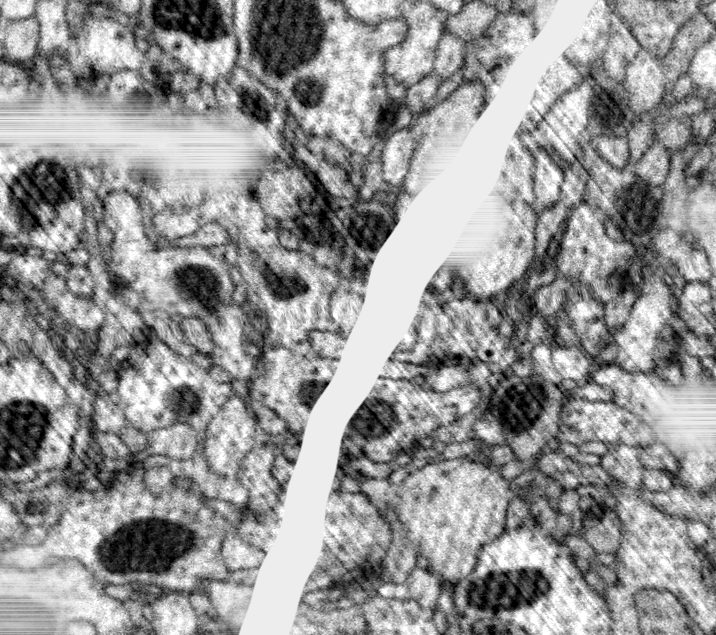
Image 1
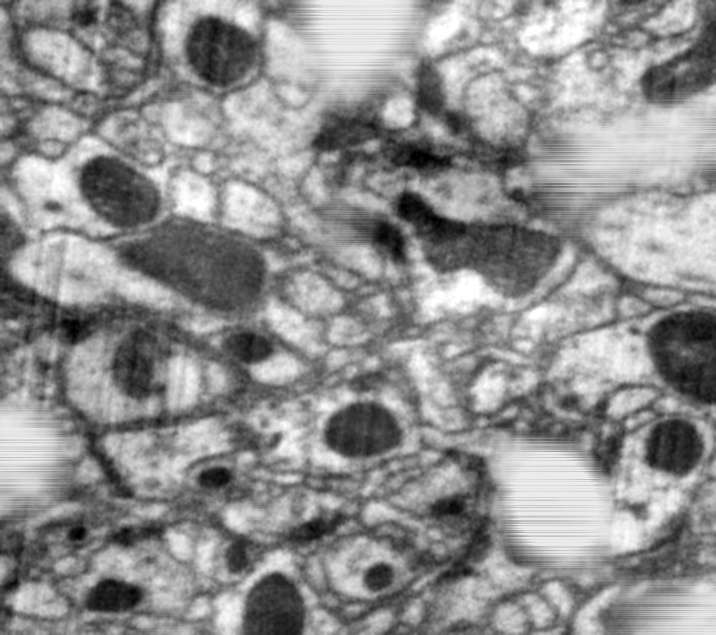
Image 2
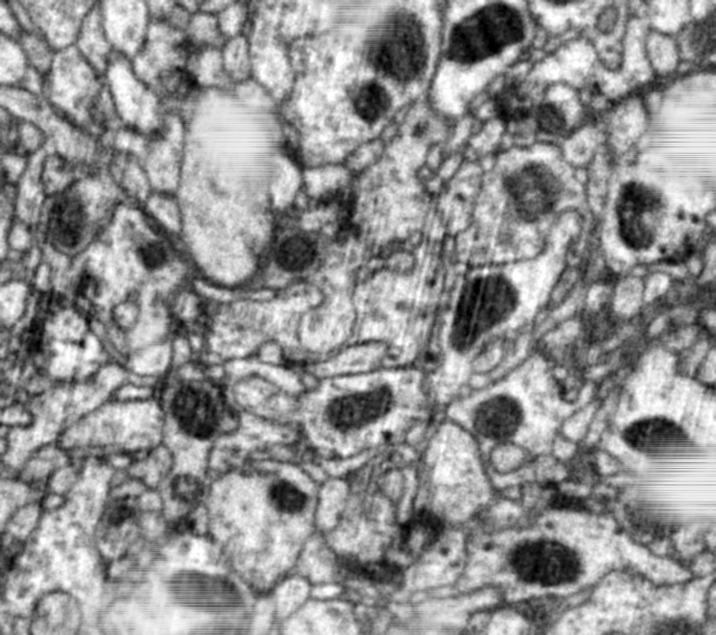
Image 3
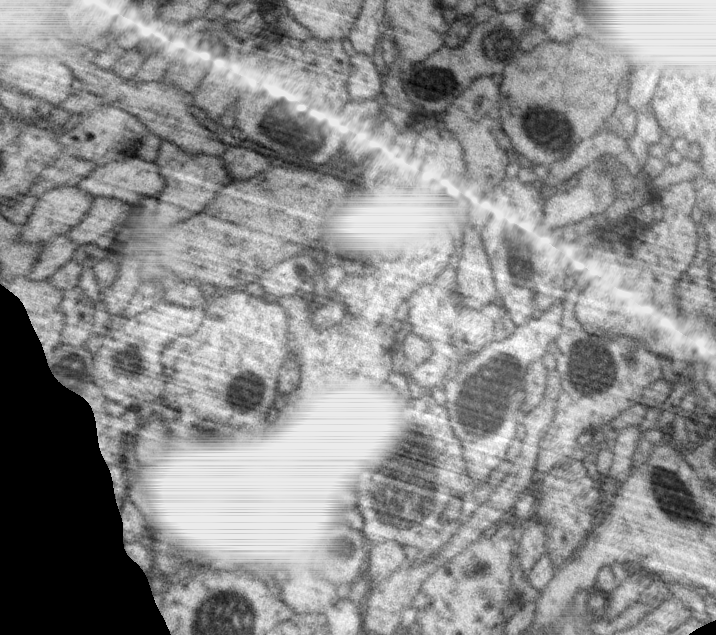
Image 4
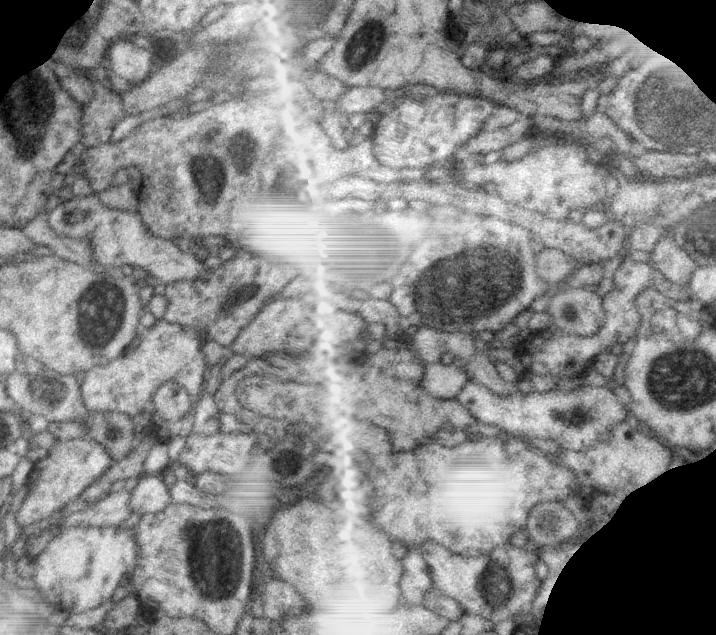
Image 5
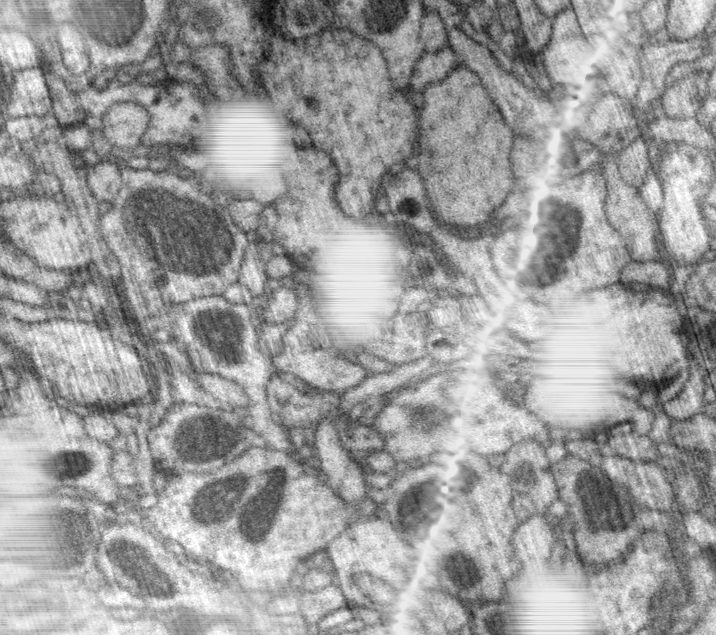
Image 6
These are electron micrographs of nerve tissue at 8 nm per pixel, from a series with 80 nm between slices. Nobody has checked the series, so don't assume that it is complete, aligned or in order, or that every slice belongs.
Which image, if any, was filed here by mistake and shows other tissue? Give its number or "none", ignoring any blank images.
2

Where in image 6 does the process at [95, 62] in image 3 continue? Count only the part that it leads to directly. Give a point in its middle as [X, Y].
[593, 18]

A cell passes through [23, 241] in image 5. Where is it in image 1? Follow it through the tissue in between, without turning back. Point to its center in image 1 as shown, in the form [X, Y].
[426, 589]

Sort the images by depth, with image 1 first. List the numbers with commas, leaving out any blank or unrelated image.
1, 3, 4, 5, 6

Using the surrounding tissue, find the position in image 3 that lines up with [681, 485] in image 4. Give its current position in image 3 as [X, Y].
[644, 450]

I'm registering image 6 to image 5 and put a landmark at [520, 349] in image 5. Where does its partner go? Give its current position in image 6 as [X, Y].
[190, 146]

